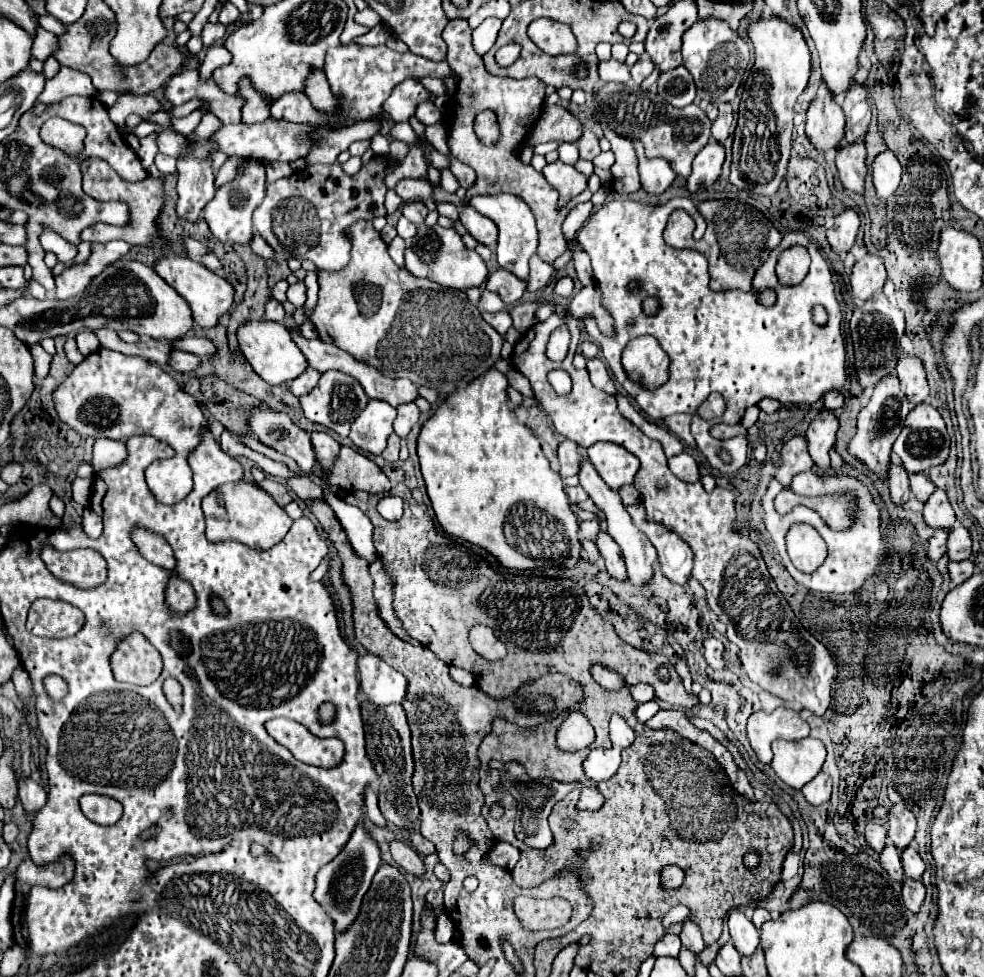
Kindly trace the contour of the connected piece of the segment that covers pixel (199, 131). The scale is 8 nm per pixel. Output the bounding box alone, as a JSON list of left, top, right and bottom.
[191,113,221,139]

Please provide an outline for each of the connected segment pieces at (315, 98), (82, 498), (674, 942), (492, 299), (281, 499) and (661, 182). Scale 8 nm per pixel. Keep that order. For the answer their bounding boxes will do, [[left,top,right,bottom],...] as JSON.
[[305,71,339,111],[72,477,92,507],[655,933,681,957],[479,289,505,313],[259,477,291,507],[635,145,675,195]]

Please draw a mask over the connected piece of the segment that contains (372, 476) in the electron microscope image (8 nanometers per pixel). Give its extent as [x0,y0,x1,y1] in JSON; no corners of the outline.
[327,447,391,493]

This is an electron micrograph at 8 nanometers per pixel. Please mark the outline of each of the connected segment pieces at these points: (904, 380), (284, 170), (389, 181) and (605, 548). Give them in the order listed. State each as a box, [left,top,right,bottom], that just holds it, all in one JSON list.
[[897,355,929,403],[265,163,294,181],[385,145,427,187],[597,533,627,583]]

